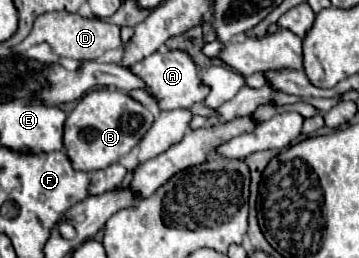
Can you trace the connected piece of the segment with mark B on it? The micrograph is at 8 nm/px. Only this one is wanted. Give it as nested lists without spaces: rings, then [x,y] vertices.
[[[116,88],[92,90],[78,100],[76,108],[66,118],[64,148],[76,170],[100,170],[126,156],[146,136],[152,124],[154,116],[150,114],[150,110],[134,100],[128,92]]]

